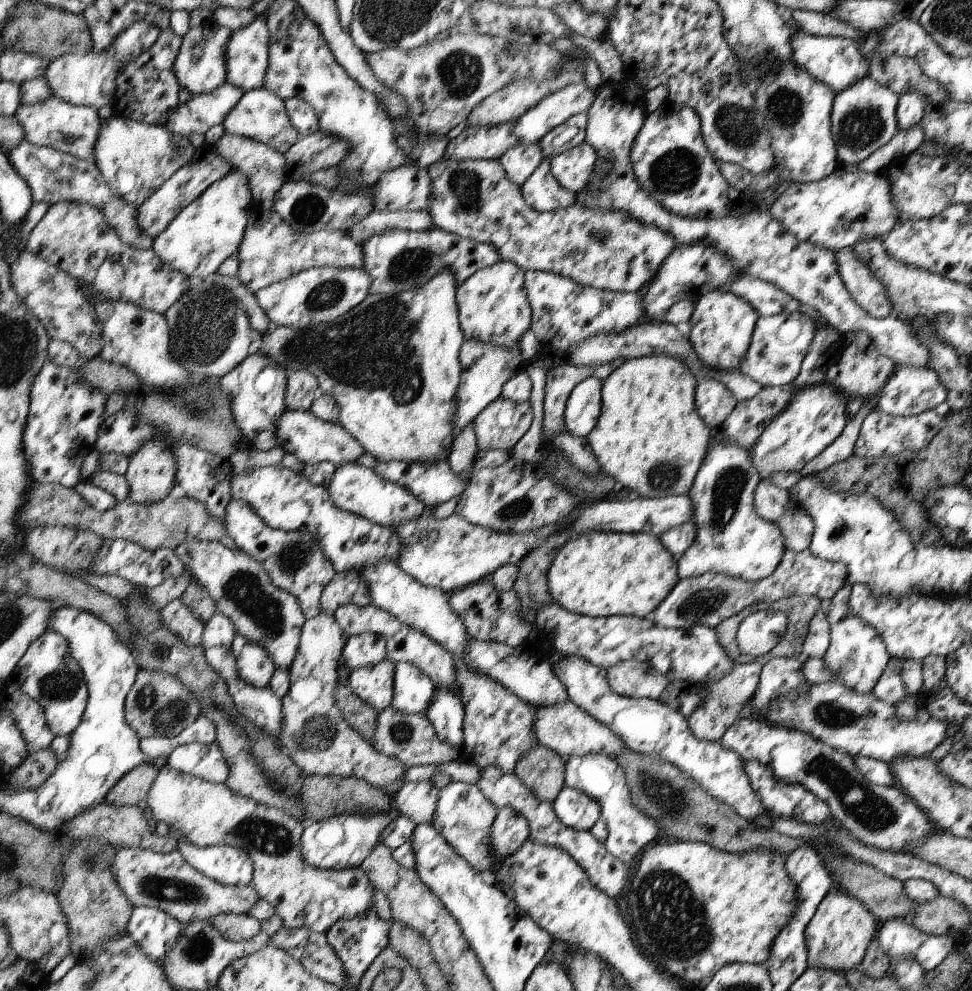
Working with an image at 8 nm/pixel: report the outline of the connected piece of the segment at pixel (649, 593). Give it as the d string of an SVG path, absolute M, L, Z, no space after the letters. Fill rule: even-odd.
M596 531L568 539L550 564L546 578L552 601L564 610L591 617L632 615L638 618L652 615L680 579L677 558L666 550L659 537L646 533Z

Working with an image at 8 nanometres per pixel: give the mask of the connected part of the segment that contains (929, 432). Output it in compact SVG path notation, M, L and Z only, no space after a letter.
M876 408L862 416L862 426L854 446L853 455L861 458L878 458L880 456L900 454L905 450L926 448L934 436L942 430L944 420L946 420L944 409L926 410L918 416L895 417Z

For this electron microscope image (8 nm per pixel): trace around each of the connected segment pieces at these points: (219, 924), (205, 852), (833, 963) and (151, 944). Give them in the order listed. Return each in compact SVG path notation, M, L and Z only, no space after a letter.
M221 914L210 920L223 937L238 942L254 938L261 931L260 922L245 914Z
M181 840L177 849L201 873L205 873L218 884L226 886L248 886L252 884L252 860L241 848L233 846L209 846L198 848L198 845Z
M835 886L830 887L830 892L818 904L805 930L808 948L807 968L824 968L839 973L858 969L878 926L877 917L862 902Z
M156 907L134 908L127 933L162 970L166 952L178 942L185 925Z

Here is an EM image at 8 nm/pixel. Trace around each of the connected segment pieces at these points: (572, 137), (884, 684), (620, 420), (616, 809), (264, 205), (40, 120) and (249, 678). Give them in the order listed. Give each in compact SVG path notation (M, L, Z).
M587 113L571 116L566 122L553 128L538 142L544 156L554 158L566 150L576 148L585 141L586 127L588 124Z
M892 656L888 662L882 676L878 679L878 684L874 686L872 694L888 704L894 705L896 702L904 702L908 693L902 680L900 669L900 658Z
M640 356L626 358L603 381L601 414L596 426L588 434L588 446L601 470L612 476L619 489L638 492L642 499L688 495L690 486L710 447L711 428L698 414L695 404L697 381L676 356Z
M602 754L568 758L565 766L565 786L578 789L600 804L600 819L604 820L607 826L607 839L603 843L606 850L626 866L630 865L646 844L650 845L658 836L658 822L634 806L624 769L617 758L608 758Z
M226 132L220 140L209 149L218 153L224 160L229 161L233 168L238 168L250 178L250 185L253 186L253 196L265 213L274 211L275 197L290 178L286 171L285 155L280 154L267 144L250 140L240 135Z
M52 95L46 102L21 104L16 117L25 128L27 142L41 147L52 147L82 160L93 160L96 155L96 144L103 124L95 108L76 106Z
M235 635L230 651L236 658L238 674L242 680L258 688L269 686L273 675L276 674L277 664L260 641Z

